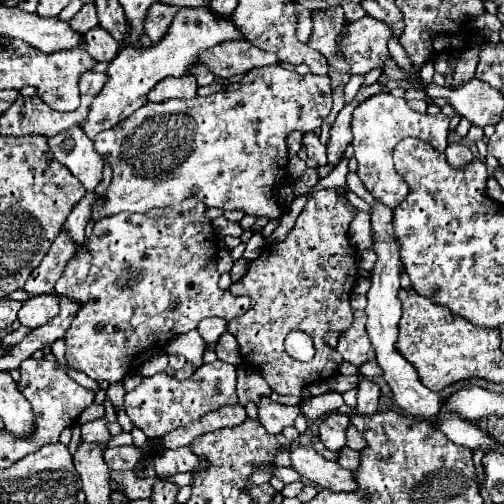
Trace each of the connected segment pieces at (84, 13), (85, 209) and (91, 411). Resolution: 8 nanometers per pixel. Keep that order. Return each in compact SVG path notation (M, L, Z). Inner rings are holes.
M83 4L83 8L71 18L71 28L79 34L85 34L89 32L93 26L99 24L97 20L97 12L95 12L95 4Z
M87 192L81 202L73 208L73 212L69 214L67 222L65 222L65 228L67 232L71 232L71 238L75 240L75 244L83 244L83 234L85 234L85 224L89 222L91 218L91 208L95 204L95 198L97 194L95 192Z
M91 404L91 406L87 406L81 414L79 414L79 424L87 424L87 422L93 422L93 420L97 420L97 418L103 418L105 416L105 408L101 406L101 404Z

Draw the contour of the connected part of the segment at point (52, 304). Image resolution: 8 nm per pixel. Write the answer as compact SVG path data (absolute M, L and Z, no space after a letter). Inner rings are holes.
M43 294L43 296L35 296L27 302L23 302L23 306L19 310L19 322L33 330L33 328L47 324L55 314L59 314L57 296Z

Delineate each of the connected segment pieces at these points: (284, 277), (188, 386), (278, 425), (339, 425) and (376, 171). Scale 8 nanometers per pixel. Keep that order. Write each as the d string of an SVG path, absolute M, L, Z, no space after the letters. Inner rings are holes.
M319 190L309 196L303 212L299 214L293 230L289 230L287 238L283 242L267 244L267 248L259 250L259 256L249 262L249 268L245 276L231 284L231 294L245 294L251 298L251 308L247 314L233 318L227 324L227 330L237 338L243 362L251 366L253 370L261 370L267 384L279 392L279 394L295 394L301 396L301 390L309 384L321 382L333 374L337 374L339 366L343 364L341 356L335 348L331 348L325 342L327 332L345 332L353 322L353 310L349 306L349 296L353 292L353 286L357 282L357 266L355 266L355 248L351 246L347 238L349 222L353 220L353 208L337 196L337 192L331 190ZM301 328L313 338L315 344L315 356L310 362L299 362L291 358L285 348L283 340L289 330Z
M215 360L213 364L203 364L187 380L177 380L165 372L143 378L141 384L125 394L125 412L131 422L143 430L145 436L163 436L175 428L197 422L203 414L217 410L223 404L237 402L235 396L235 366Z
M261 396L259 404L259 422L267 428L269 434L279 434L285 426L291 426L299 416L299 406L277 404L269 396Z
M331 412L319 422L319 438L329 450L339 450L345 446L345 428L349 424L349 414Z
M387 92L373 94L367 100L359 102L359 106L353 110L353 118L351 118L351 134L353 134L351 146L355 148L355 158L359 162L357 174L359 174L361 182L365 184L365 188L381 204L395 210L407 198L409 186L405 184L403 176L393 168L393 158L391 158L393 148L397 146L399 140L411 136L411 138L421 138L421 140L429 142L437 152L445 152L449 120L451 118L441 112L437 116L419 114L419 112L411 110L403 98L395 98Z

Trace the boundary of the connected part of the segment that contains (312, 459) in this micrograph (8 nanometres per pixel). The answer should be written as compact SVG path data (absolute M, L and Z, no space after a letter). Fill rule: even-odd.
M297 446L295 450L291 450L291 466L309 482L321 486L321 488L329 488L333 492L351 492L355 490L355 480L353 474L345 468L341 468L335 462L325 460L323 456L319 456L313 448L305 448L305 446Z

